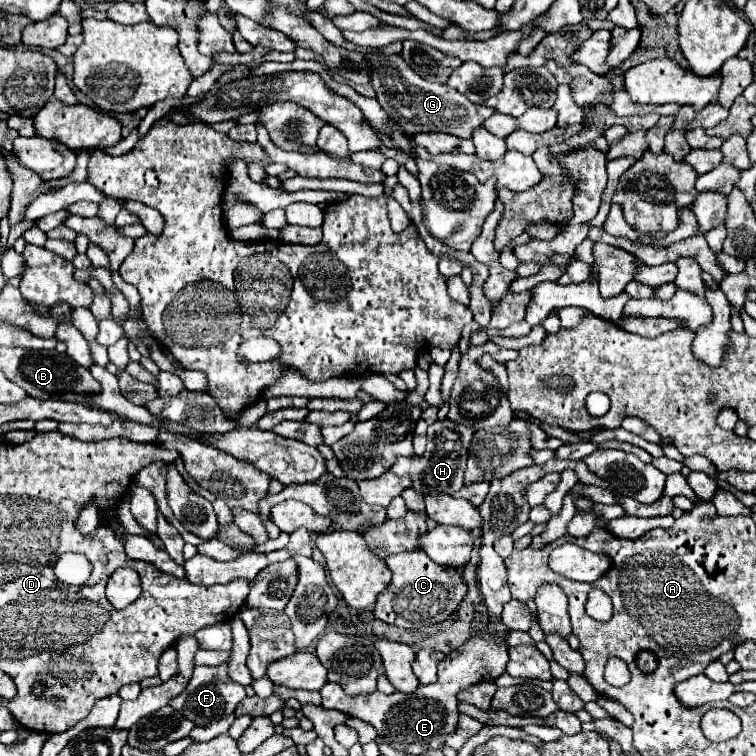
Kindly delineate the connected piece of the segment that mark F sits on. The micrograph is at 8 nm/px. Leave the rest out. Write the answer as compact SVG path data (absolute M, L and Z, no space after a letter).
M217 665L217 667L195 667L193 677L185 687L185 691L177 695L173 701L169 701L169 705L187 719L195 721L195 725L209 725L213 721L231 715L243 699L245 699L245 687L235 685L235 681L227 677L227 665Z

